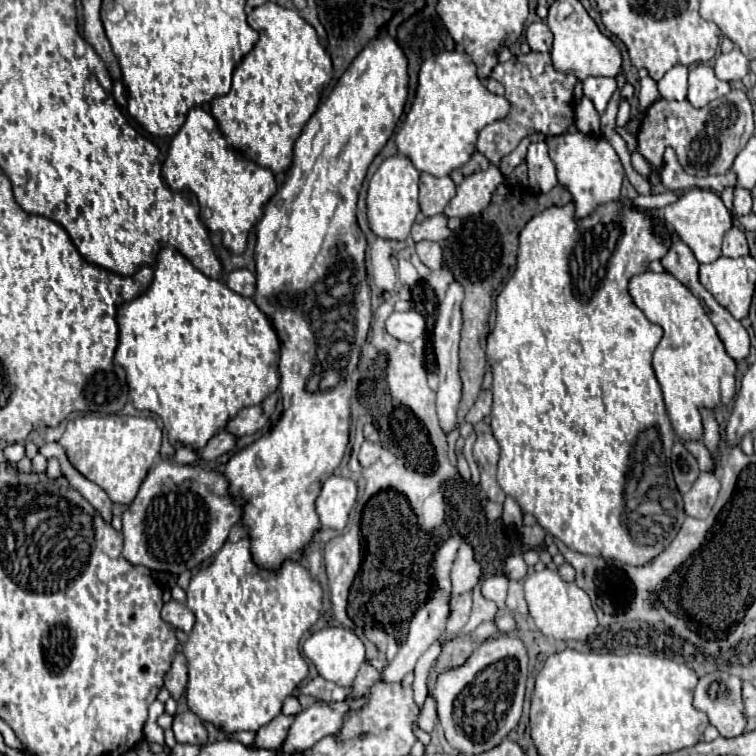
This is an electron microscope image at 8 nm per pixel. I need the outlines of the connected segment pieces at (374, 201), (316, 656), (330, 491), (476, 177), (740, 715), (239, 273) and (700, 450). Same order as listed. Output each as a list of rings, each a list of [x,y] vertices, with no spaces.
[[[390,156],[386,158],[376,174],[370,178],[368,184],[368,222],[370,230],[386,240],[406,240],[410,236],[410,228],[416,220],[416,214],[420,212],[418,206],[418,176],[420,172],[412,166],[412,162],[406,156]]]
[[[324,628],[314,632],[304,644],[302,644],[304,656],[312,660],[312,664],[316,666],[318,674],[338,686],[350,686],[358,674],[358,668],[364,664],[366,654],[364,654],[364,644],[362,640],[348,628]]]
[[[332,474],[322,484],[322,492],[316,498],[316,512],[320,524],[330,530],[344,530],[350,510],[356,502],[356,482],[344,476]]]
[[[490,166],[488,170],[480,170],[476,174],[466,176],[462,184],[458,184],[456,196],[450,200],[444,214],[448,218],[454,218],[454,216],[466,218],[482,212],[490,204],[494,190],[500,184],[504,184],[504,180],[506,180],[504,174],[496,166]]]
[[[712,672],[700,678],[694,692],[694,708],[704,712],[724,738],[736,738],[746,730],[742,682],[728,672]]]
[[[234,270],[228,274],[226,284],[230,286],[230,290],[234,290],[240,296],[252,298],[256,292],[256,276],[250,270]]]
[[[688,440],[688,442],[684,442],[684,446],[694,454],[694,458],[700,464],[700,470],[712,470],[714,464],[712,464],[712,458],[710,458],[710,452],[706,450],[706,446],[700,440]]]

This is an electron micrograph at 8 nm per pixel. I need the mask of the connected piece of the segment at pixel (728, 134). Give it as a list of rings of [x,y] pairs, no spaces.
[[[730,90],[730,94],[710,102],[704,108],[690,106],[684,102],[668,102],[664,98],[656,100],[646,112],[636,134],[638,152],[650,162],[652,170],[660,170],[664,148],[674,148],[682,168],[692,176],[726,174],[736,158],[736,154],[746,146],[754,134],[752,104],[744,90]]]

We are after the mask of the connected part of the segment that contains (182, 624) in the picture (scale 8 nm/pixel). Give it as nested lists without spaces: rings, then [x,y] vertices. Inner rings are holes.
[[[170,600],[162,608],[162,620],[172,624],[174,628],[180,628],[184,632],[190,632],[194,626],[194,614],[186,604],[180,604],[176,600]]]

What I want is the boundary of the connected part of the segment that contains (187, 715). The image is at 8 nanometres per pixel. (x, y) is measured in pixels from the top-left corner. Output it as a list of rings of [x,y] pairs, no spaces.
[[[190,710],[174,716],[172,730],[174,730],[176,742],[180,742],[180,744],[198,744],[198,746],[202,746],[208,738],[202,720]]]

